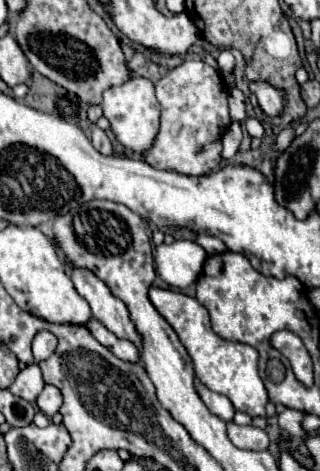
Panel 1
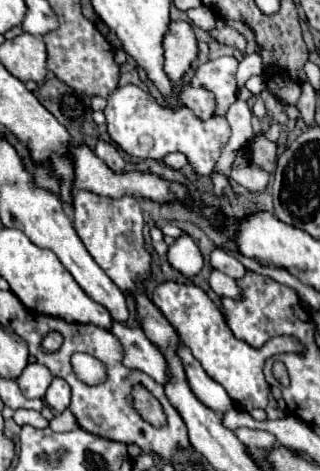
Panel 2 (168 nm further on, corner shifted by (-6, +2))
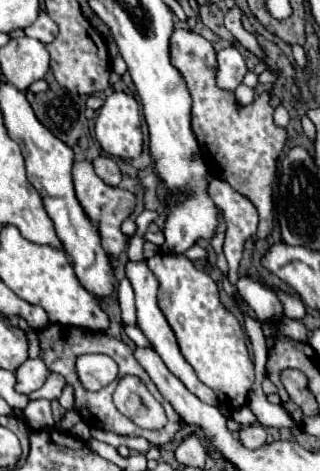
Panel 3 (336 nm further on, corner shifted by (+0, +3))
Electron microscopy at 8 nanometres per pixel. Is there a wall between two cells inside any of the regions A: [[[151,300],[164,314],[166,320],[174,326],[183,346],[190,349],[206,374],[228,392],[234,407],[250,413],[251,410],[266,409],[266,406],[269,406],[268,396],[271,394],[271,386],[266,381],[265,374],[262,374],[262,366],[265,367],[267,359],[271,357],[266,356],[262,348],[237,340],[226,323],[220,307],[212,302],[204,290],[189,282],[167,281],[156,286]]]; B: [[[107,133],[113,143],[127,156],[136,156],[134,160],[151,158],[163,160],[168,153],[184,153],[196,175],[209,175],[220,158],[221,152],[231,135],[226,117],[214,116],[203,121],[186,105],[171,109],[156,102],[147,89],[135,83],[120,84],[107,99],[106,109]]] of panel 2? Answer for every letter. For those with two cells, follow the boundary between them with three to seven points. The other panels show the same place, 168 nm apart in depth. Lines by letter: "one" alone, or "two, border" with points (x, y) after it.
A: one
B: one

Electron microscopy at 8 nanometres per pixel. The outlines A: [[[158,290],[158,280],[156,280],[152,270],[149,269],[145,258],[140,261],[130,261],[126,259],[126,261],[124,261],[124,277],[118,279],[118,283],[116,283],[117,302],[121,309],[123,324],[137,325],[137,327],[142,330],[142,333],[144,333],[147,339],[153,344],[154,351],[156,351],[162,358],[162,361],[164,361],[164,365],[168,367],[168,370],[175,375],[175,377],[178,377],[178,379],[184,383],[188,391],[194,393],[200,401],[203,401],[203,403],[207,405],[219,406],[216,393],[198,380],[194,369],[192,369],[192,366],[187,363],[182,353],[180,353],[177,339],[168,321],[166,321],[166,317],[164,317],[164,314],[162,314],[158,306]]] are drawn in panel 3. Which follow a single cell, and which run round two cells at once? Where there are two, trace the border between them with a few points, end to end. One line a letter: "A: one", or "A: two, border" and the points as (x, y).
A: two, border (124, 277), (133, 290), (136, 324)

